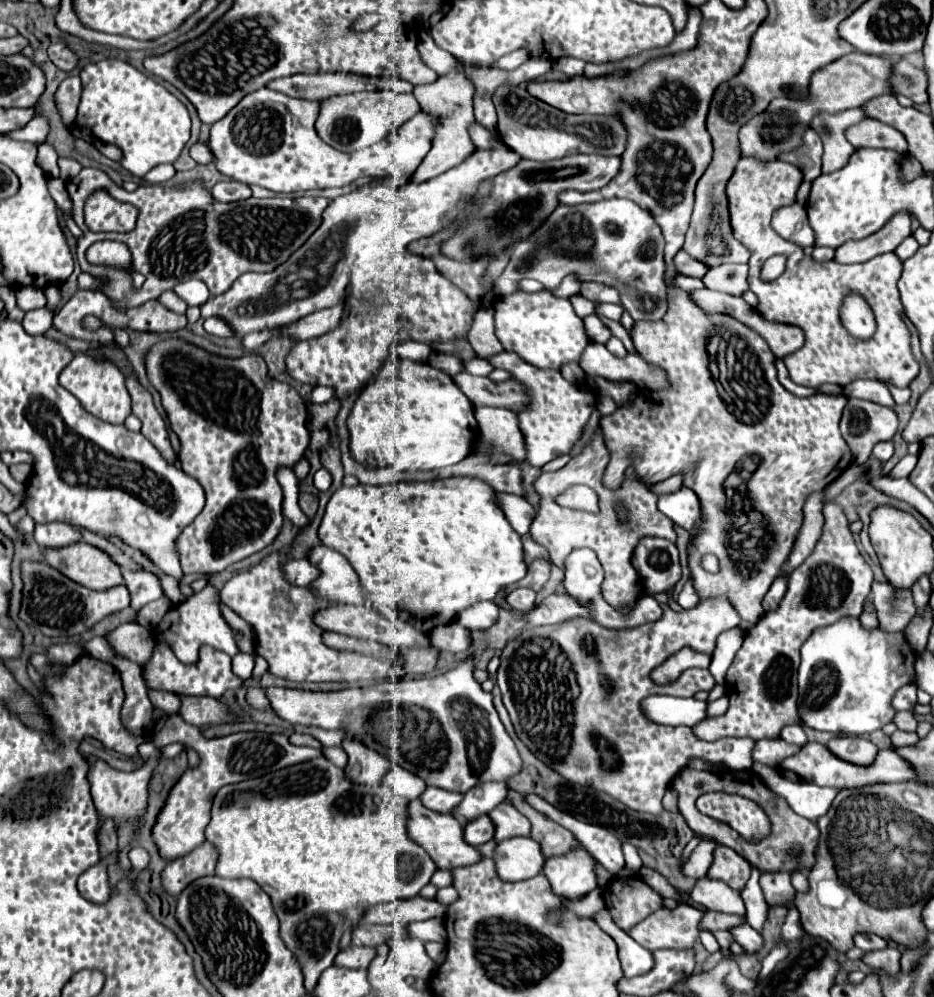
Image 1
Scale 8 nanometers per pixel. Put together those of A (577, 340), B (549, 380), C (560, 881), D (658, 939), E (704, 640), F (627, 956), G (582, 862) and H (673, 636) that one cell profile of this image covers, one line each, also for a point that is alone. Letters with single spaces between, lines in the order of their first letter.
A
B
C G
D
E H
F

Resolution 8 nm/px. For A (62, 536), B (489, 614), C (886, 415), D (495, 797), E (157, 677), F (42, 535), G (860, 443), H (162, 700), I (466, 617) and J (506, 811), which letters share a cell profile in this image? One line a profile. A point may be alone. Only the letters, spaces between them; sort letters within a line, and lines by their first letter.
A F
B I
C G
D
E
H
J

